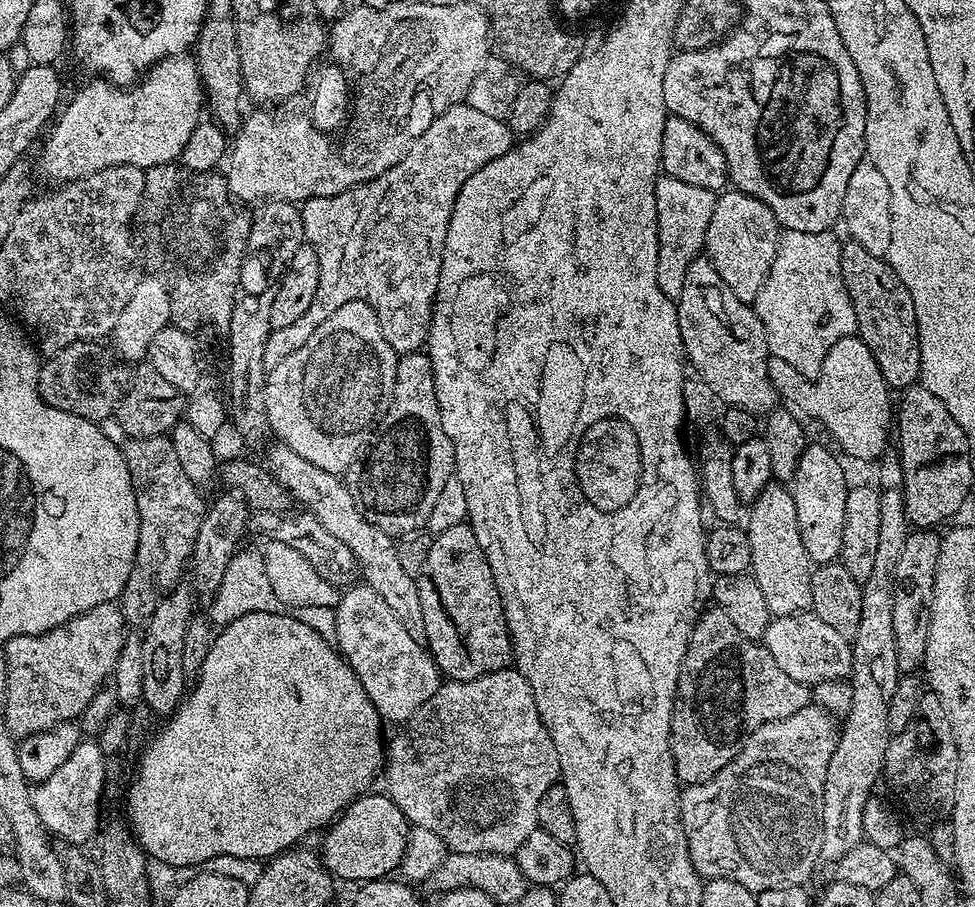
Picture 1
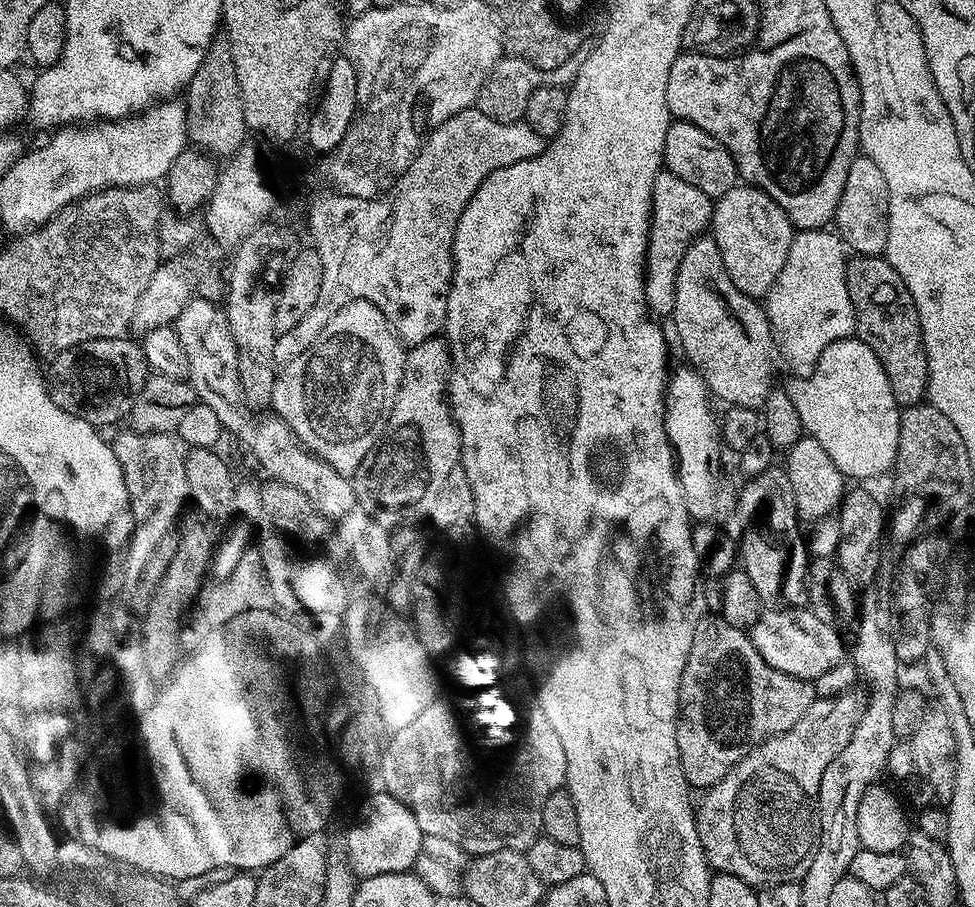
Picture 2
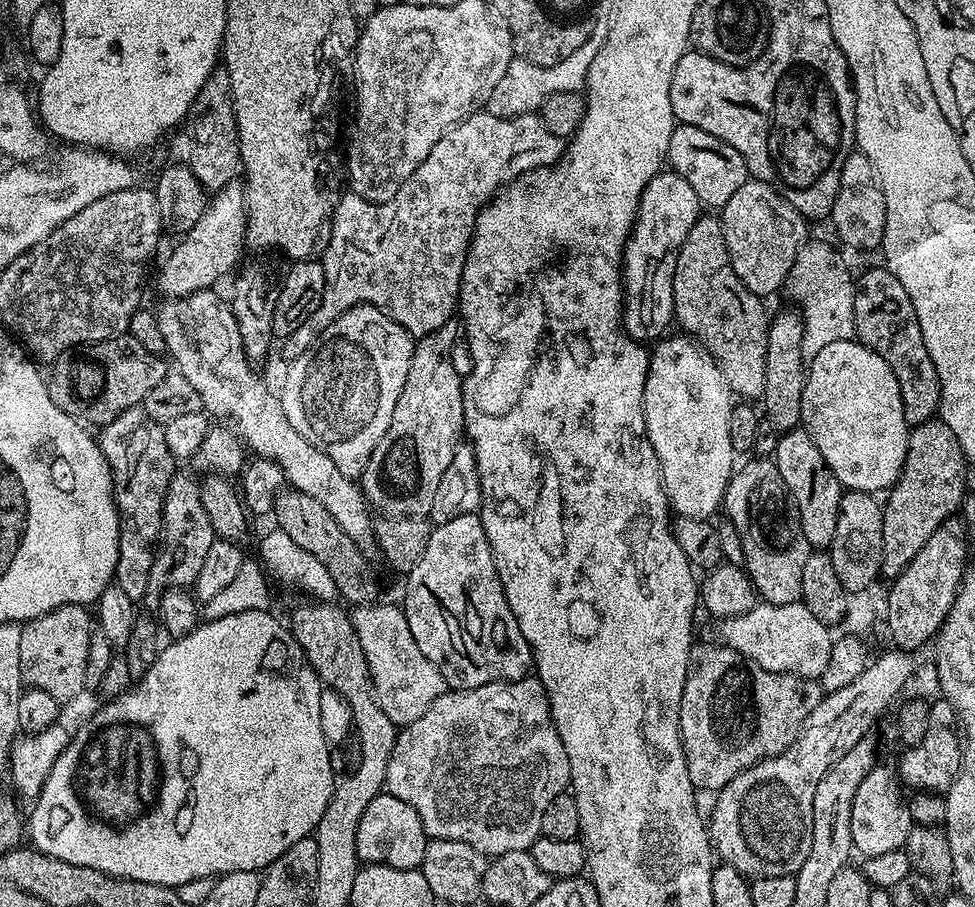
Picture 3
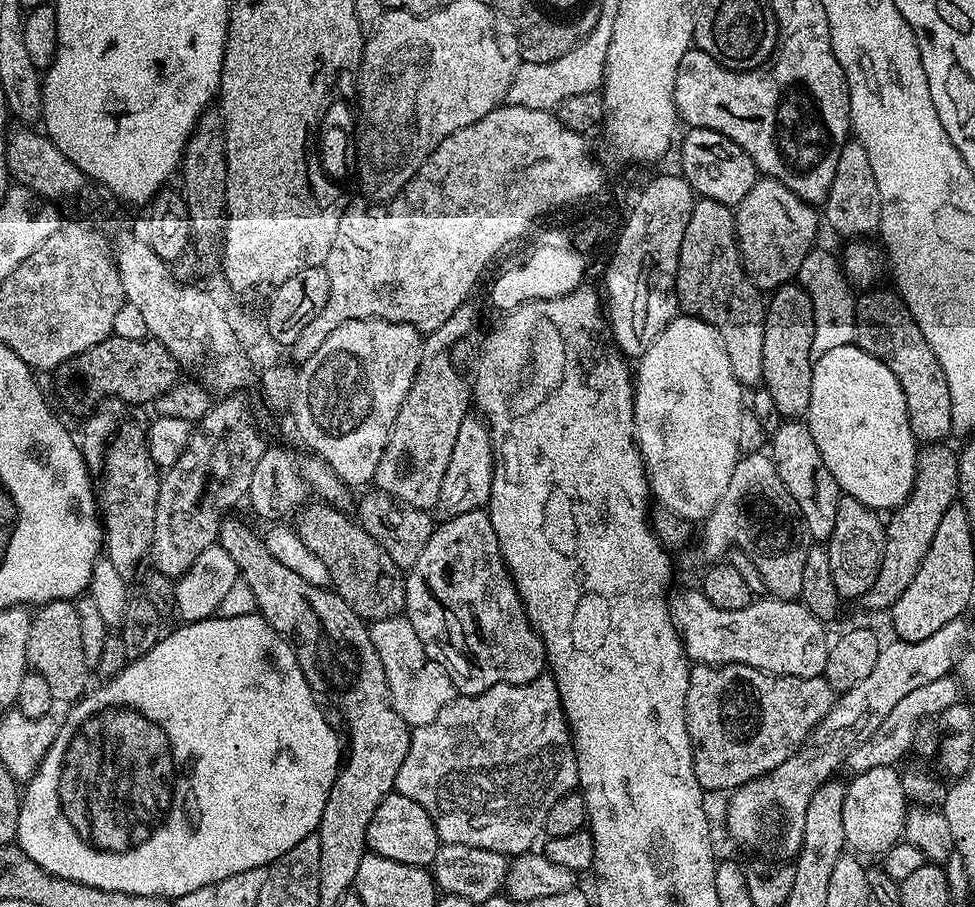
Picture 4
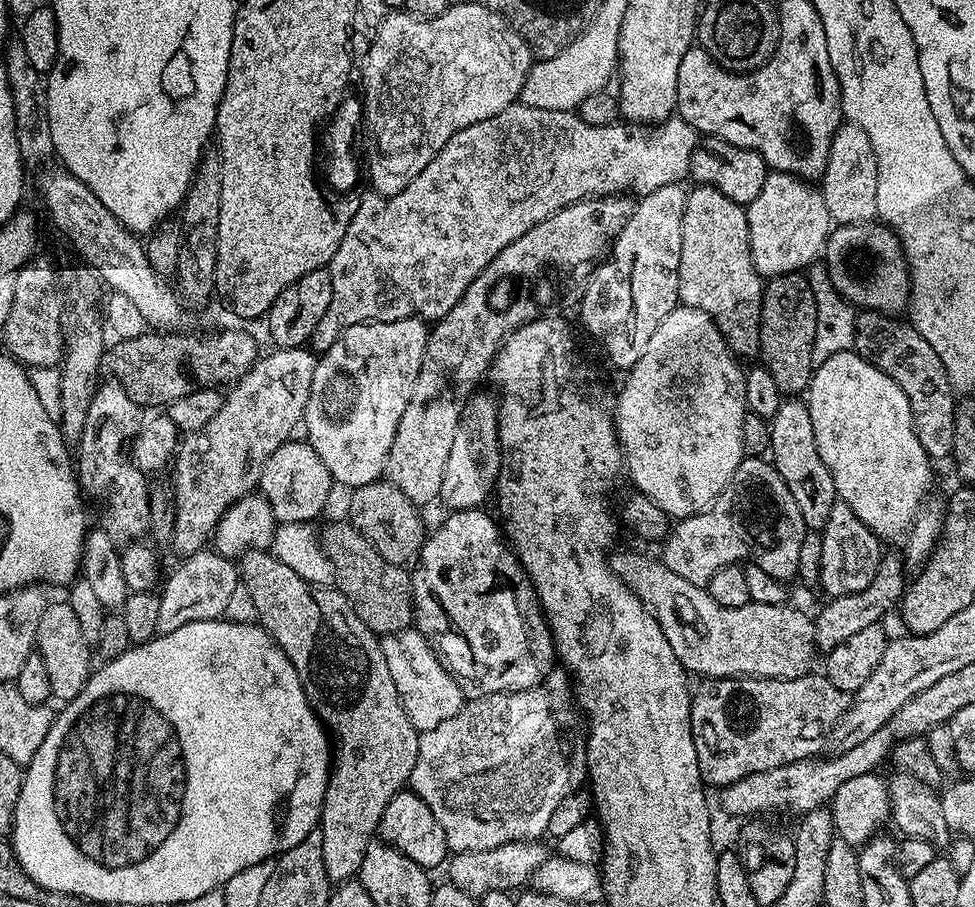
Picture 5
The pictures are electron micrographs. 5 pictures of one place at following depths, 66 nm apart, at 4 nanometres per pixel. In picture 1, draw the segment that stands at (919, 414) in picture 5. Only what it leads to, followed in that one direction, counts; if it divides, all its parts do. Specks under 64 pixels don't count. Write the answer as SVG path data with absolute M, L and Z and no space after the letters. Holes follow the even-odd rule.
M849 239L847 243L840 249L840 265L846 294L854 306L856 335L870 350L870 354L874 354L874 362L878 362L878 370L882 370L882 378L888 383L889 389L908 388L920 378L920 343L914 314L914 298L910 298L910 290L906 290L902 278L898 278L898 274L885 257L871 256L869 252L862 250L862 246L854 239Z

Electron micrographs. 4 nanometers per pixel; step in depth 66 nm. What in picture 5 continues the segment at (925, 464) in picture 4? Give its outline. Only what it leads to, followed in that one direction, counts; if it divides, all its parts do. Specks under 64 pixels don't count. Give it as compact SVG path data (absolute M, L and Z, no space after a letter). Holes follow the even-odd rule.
M888 551L881 555L878 574L874 574L874 582L870 582L870 586L866 586L866 590L862 590L858 594L833 596L827 601L829 604L820 613L815 613L816 646L821 653L828 653L831 648L846 642L846 638L858 634L858 630L862 630L866 626L881 623L885 619L883 616L891 608L893 611L903 600L906 587L906 579L904 580L906 564L899 551Z

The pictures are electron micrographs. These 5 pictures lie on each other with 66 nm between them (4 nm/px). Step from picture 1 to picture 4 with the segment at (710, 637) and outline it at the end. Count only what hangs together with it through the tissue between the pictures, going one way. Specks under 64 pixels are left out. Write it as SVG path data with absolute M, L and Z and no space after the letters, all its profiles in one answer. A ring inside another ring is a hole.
M745 664L691 665L686 690L686 726L692 743L694 774L705 793L731 793L746 782L757 780L770 770L782 766L799 748L803 748L812 729L818 727L822 718L836 703L837 693L825 682L823 675L810 678L797 676L773 676L754 666Z

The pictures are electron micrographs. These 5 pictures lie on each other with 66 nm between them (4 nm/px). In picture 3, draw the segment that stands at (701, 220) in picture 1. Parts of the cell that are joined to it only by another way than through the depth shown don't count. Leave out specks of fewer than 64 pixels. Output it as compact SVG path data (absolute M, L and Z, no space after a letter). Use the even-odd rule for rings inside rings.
M662 170L650 178L638 206L632 233L624 247L624 331L634 340L656 342L674 320L674 270L682 242L702 215L698 194L682 174Z

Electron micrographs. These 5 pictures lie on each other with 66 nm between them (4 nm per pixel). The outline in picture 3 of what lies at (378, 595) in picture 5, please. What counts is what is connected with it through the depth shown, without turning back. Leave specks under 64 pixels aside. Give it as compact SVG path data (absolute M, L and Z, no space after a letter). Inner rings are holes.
M285 490L276 498L274 509L275 527L280 528L286 534L290 534L297 546L302 546L302 550L307 550L309 554L314 554L326 570L330 570L330 578L334 578L334 586L341 597L352 603L352 606L371 604L377 599L380 592L380 584L376 581L376 572L372 569L370 561L364 557L365 549L334 522L334 514L318 502L318 498L310 498L310 494L302 494L295 490Z

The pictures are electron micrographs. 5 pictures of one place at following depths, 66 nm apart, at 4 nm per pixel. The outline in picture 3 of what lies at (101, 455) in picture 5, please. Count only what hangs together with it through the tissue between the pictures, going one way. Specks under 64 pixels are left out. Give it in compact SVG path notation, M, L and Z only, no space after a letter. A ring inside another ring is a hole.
M137 406L118 414L118 418L103 425L99 432L98 443L109 468L112 469L112 493L116 499L116 508L120 511L120 553L114 584L124 590L131 600L140 602L140 599L150 592L148 572L152 569L152 557L157 551L158 541L162 536L164 503L174 475L174 461L166 446L164 425L150 419L144 413L143 407Z

